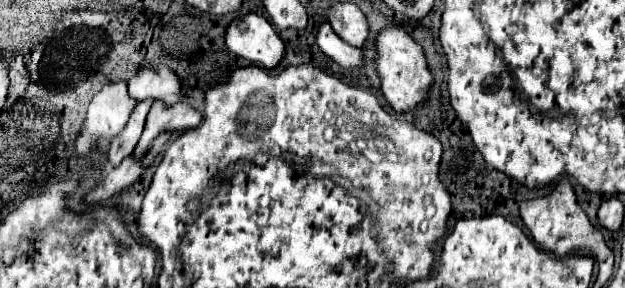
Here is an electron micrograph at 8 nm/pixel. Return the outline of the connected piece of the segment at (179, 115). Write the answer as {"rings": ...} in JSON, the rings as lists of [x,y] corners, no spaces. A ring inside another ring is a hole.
{"rings":[[[159,100],[153,102],[149,116],[147,116],[147,124],[143,130],[143,136],[133,152],[133,156],[145,156],[145,148],[149,148],[149,144],[153,144],[153,140],[161,134],[161,132],[181,132],[181,130],[189,130],[199,126],[201,122],[201,114],[197,110],[193,110],[191,106],[177,102],[173,106],[165,106]]]}

